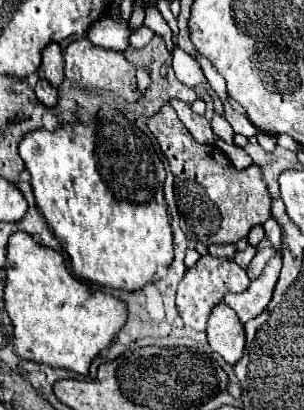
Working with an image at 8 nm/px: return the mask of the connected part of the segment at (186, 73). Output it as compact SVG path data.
M174 45L174 49L172 49L172 57L174 57L174 73L176 73L176 77L180 77L184 81L184 85L188 85L188 87L204 85L208 89L208 81L196 59L188 57L188 53L184 53L178 45Z

